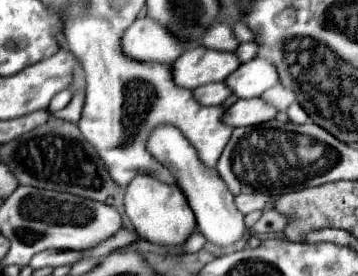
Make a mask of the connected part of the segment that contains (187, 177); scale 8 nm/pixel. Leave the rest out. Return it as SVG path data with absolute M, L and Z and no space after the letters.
M163 123L161 127L155 127L147 139L147 151L165 167L169 167L171 175L175 177L177 187L181 187L183 195L187 197L189 207L195 213L197 219L197 229L207 237L207 241L217 243L217 245L231 245L243 237L247 231L243 225L243 215L235 209L233 205L233 195L225 187L225 181L217 175L215 169L205 167L201 159L197 159L195 147L181 135L181 131L173 125Z

